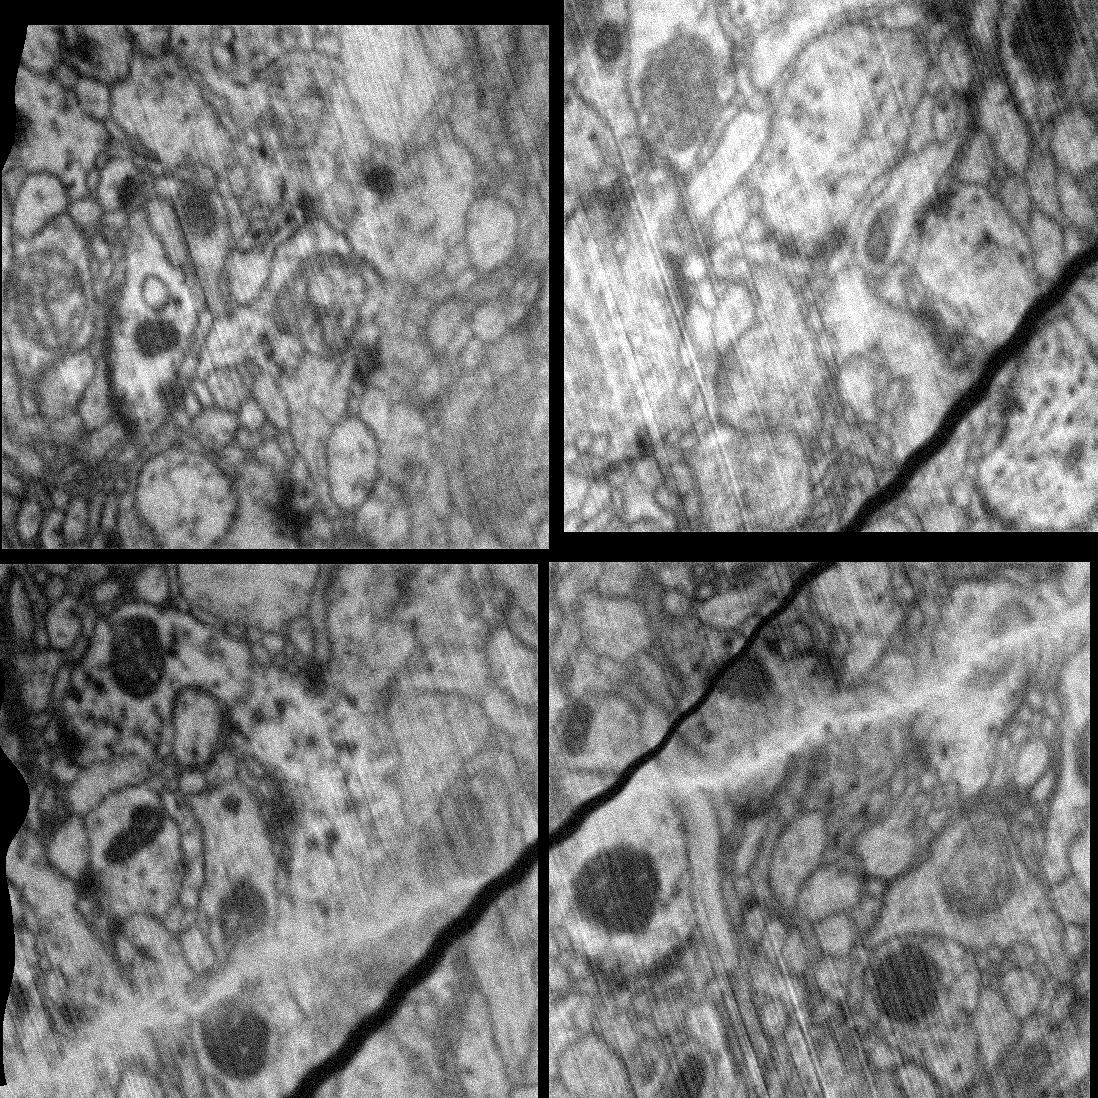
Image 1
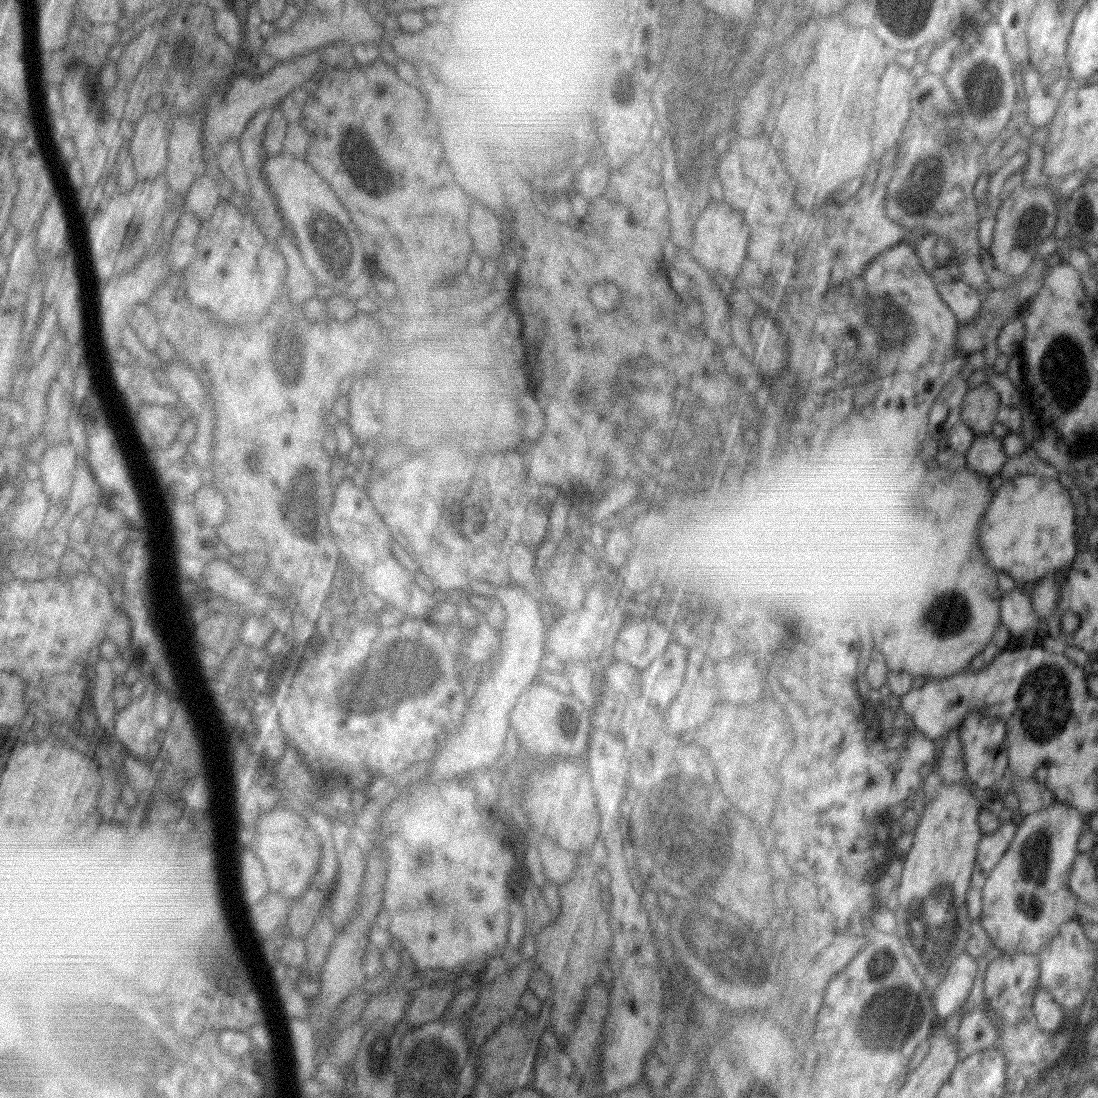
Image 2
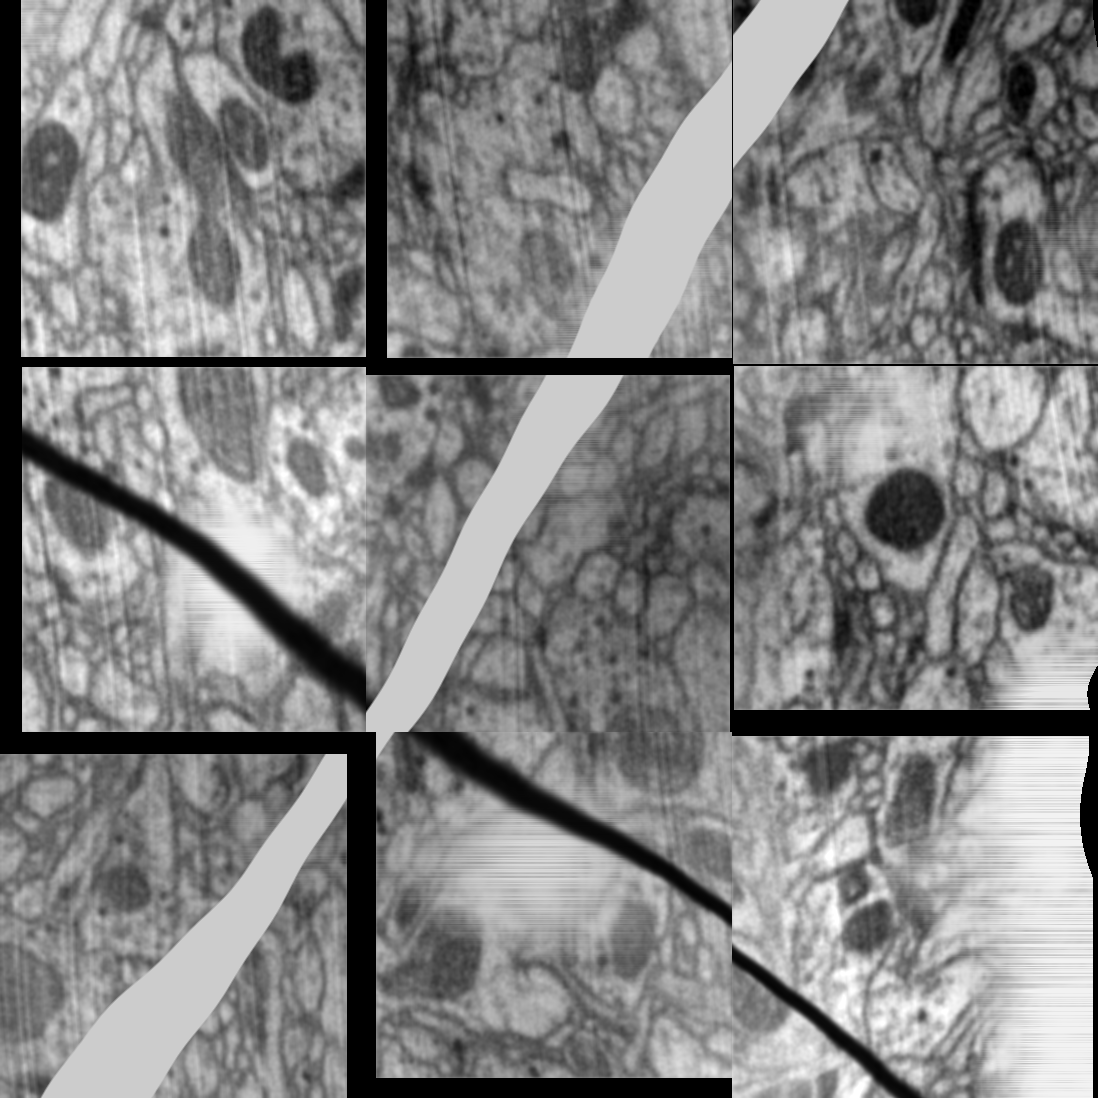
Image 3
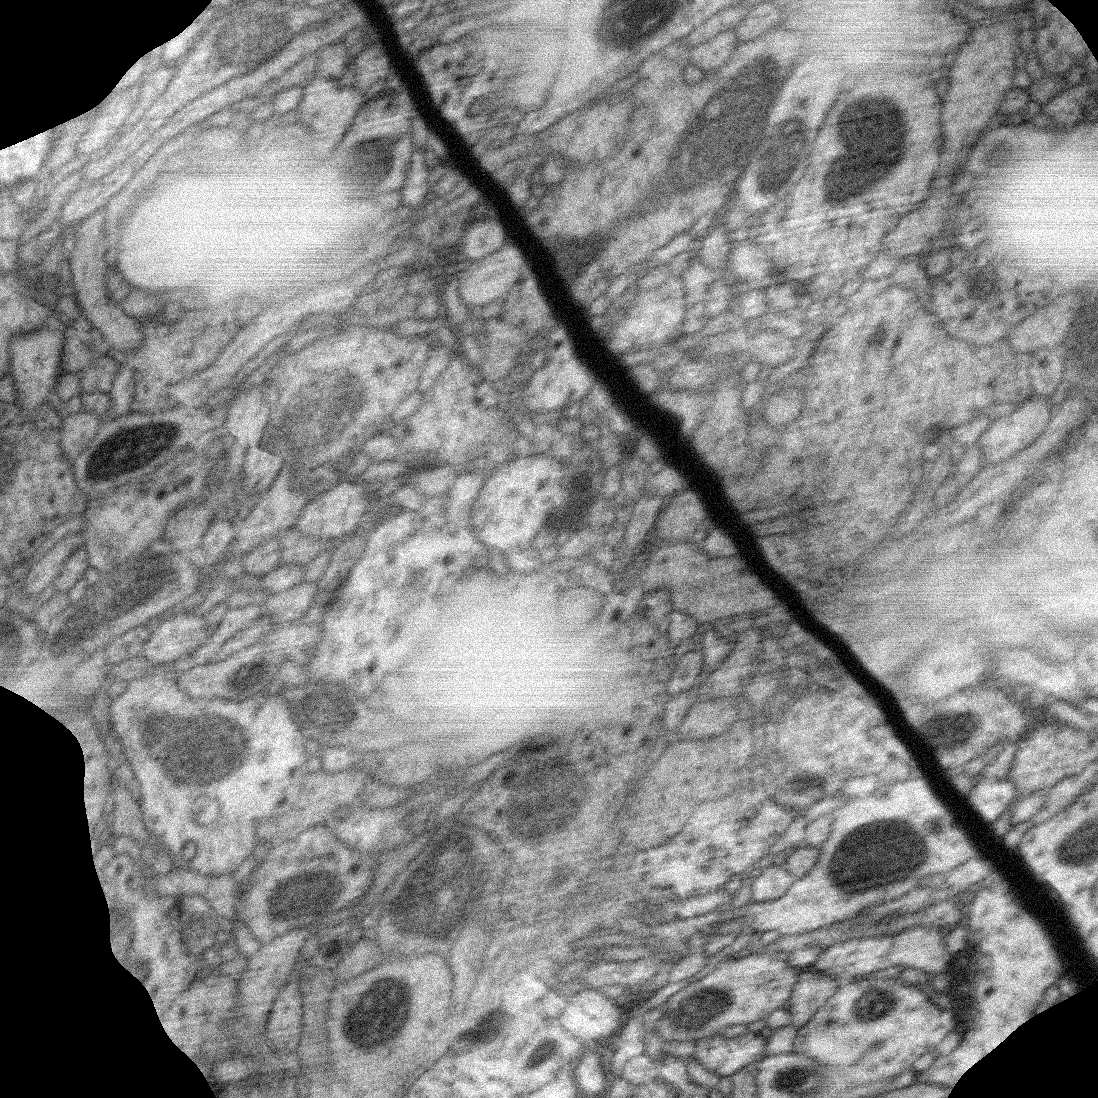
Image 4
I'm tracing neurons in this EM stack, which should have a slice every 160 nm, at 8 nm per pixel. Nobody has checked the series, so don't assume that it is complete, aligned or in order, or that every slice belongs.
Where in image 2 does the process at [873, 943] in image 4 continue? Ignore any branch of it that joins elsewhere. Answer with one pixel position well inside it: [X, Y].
[985, 744]

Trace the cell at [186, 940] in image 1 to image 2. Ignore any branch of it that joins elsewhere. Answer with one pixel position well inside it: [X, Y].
[955, 994]

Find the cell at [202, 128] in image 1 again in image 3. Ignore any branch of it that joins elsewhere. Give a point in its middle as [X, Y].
[1038, 8]

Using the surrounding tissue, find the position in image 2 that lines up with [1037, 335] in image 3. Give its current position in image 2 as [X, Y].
[1088, 441]

